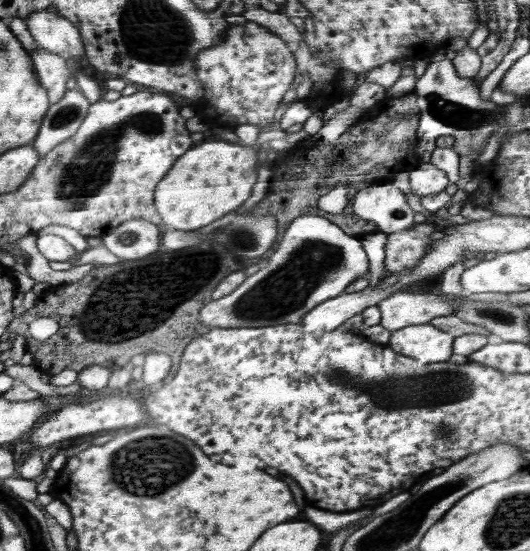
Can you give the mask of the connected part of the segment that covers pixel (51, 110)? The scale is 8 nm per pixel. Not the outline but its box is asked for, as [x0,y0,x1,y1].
[32,89,91,156]

